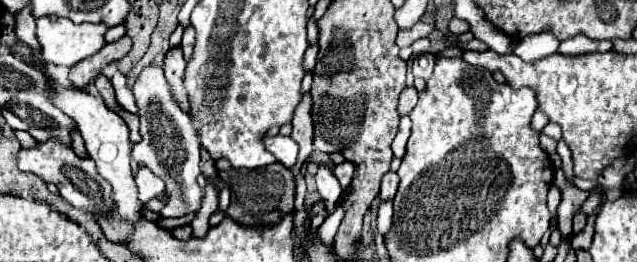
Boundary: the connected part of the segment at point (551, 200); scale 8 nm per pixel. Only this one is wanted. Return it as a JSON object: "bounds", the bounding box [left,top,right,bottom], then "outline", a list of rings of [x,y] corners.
{"bounds":[547,186,561,232],"outline":[[[551,186],[548,195],[547,195],[547,204],[548,208],[550,210],[551,217],[555,217],[555,222],[551,225],[550,229],[551,232],[553,232],[555,229],[557,229],[557,207],[559,206],[559,203],[561,201],[561,193],[556,186]]]}

